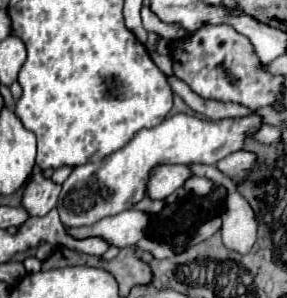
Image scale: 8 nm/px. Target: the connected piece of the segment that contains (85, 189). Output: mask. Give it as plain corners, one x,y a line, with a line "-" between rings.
176,114
166,118
160,126
140,130
124,148
102,158
100,162
88,162
76,166
62,184
58,198
58,212
64,226
90,226
106,216
114,216
128,210
134,202
146,196
148,172
156,164
218,164
226,154
242,150
246,132
258,128
262,122
256,114
246,118
228,118
220,122
200,120
188,114

